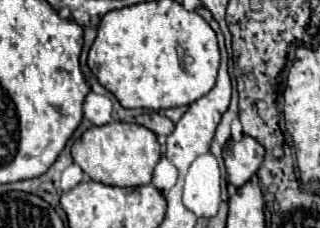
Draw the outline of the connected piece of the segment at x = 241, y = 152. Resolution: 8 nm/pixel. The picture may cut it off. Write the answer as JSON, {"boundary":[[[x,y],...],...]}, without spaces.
{"boundary":[[[243,135],[241,141],[229,139],[227,147],[223,147],[223,161],[227,167],[229,181],[235,187],[241,187],[245,181],[249,181],[251,175],[255,175],[261,167],[263,153],[263,145],[249,135]]]}

